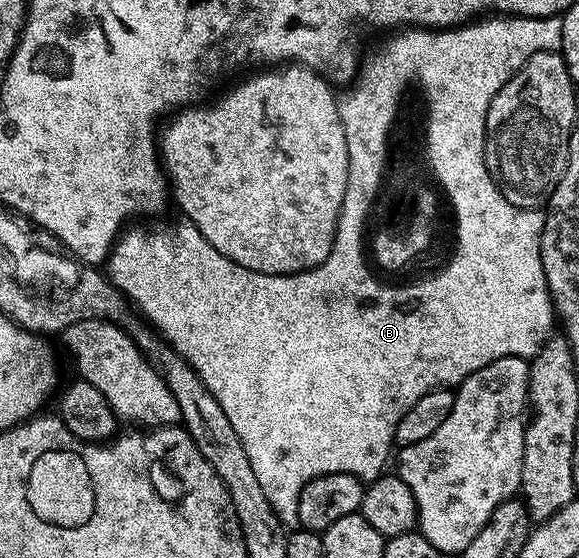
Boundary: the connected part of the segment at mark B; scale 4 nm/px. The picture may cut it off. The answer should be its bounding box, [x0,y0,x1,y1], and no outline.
[107,16,563,532]

